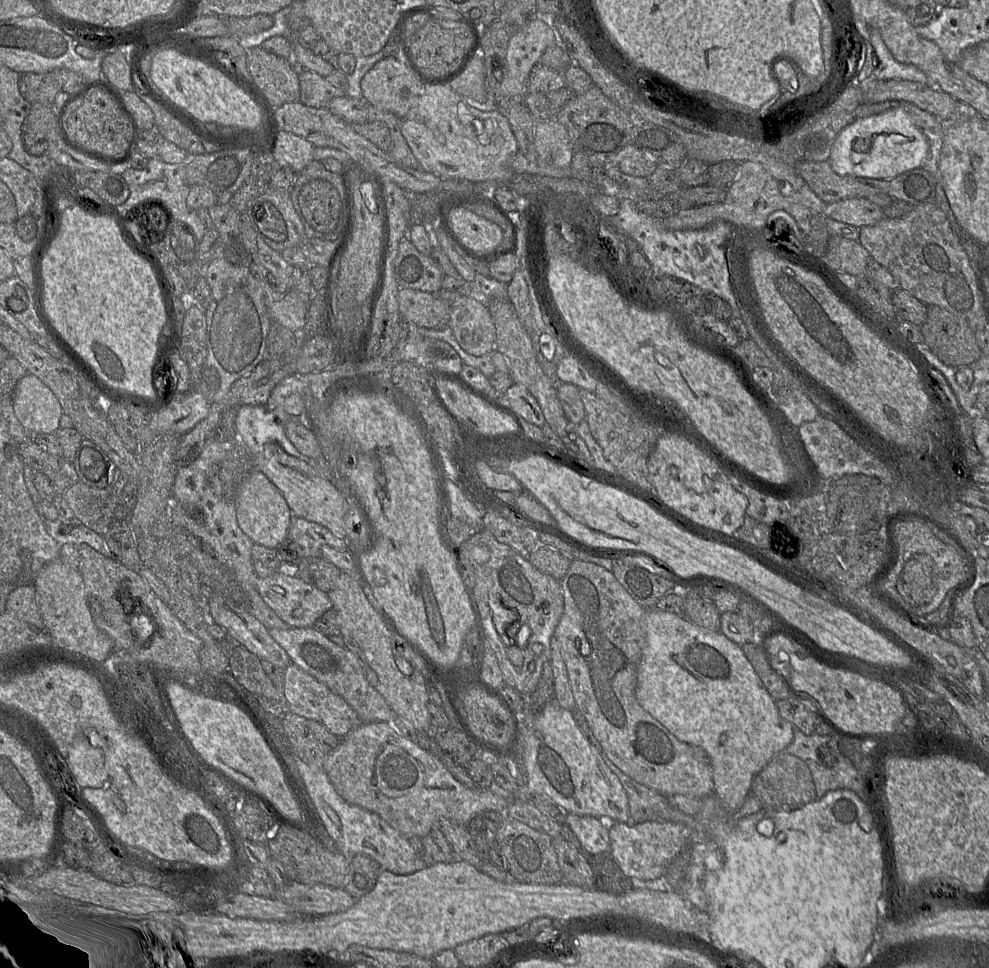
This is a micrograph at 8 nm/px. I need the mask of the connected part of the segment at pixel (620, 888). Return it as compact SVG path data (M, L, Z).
M610 849L603 851L601 853L597 853L597 854L589 854L586 855L587 857L587 861L589 863L589 865L591 866L593 873L594 873L594 888L584 888L584 889L597 889L603 892L607 892L609 894L614 894L614 895L620 895L620 894L625 894L628 891L633 890L636 887L646 887L652 890L667 890L670 889L670 885L668 880L666 879L666 877L664 876L663 878L658 878L656 880L652 880L652 881L641 881L638 879L631 879L629 877L627 877L622 870L620 869L620 867L618 866L618 864L616 863L616 861L614 860Z

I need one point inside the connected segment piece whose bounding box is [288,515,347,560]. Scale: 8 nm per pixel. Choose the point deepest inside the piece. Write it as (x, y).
(309, 537)

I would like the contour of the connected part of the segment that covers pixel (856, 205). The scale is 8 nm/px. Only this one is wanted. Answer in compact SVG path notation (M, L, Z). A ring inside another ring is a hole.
M864 197L825 204L824 213L828 218L858 228L872 226L885 218L883 209Z

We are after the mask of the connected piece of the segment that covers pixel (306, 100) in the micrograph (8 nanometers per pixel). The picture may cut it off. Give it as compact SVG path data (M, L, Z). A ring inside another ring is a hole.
M307 69L299 71L299 84L299 101L306 106L324 108L331 99L346 96L345 91L332 86L325 77Z

